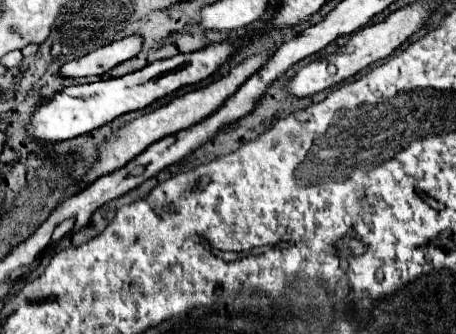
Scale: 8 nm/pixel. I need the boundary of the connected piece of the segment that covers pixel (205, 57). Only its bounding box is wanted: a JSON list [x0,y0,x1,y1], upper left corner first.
[24,43,238,143]

